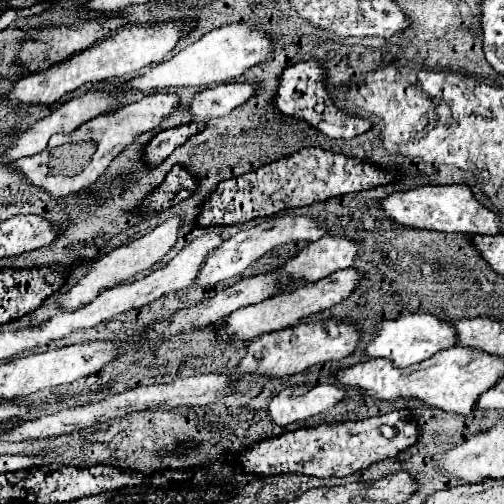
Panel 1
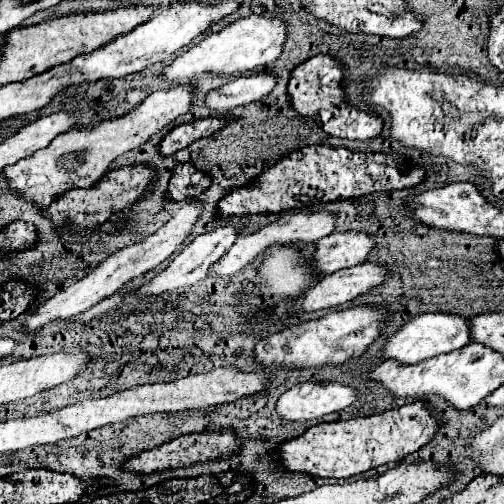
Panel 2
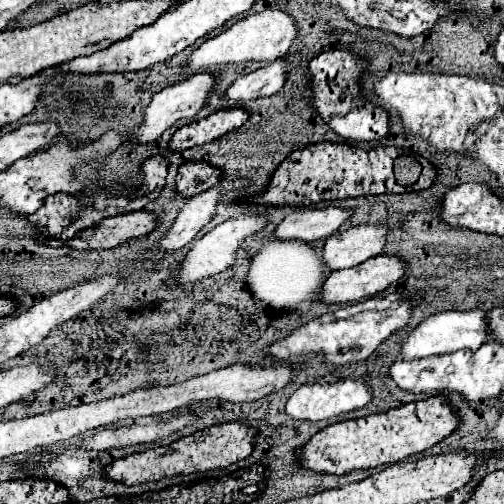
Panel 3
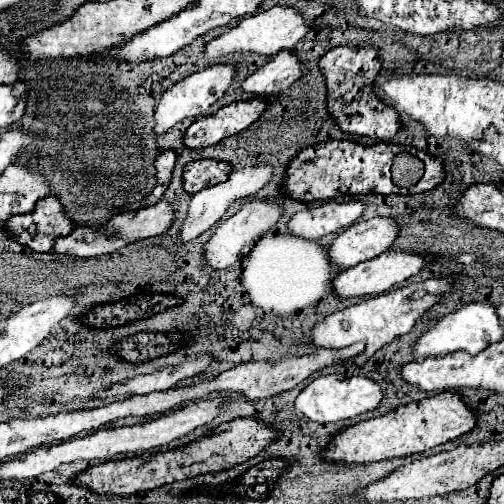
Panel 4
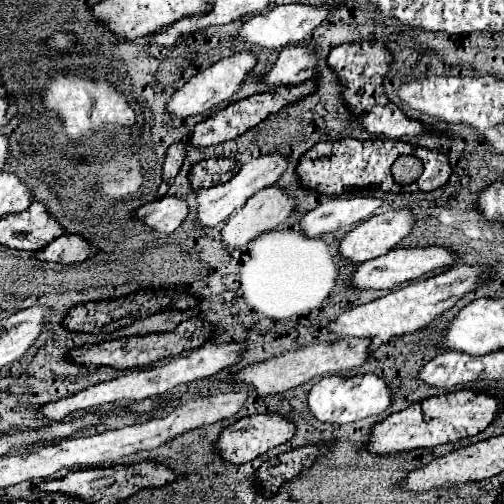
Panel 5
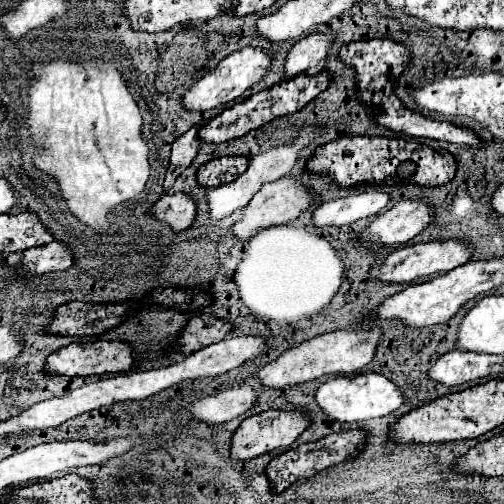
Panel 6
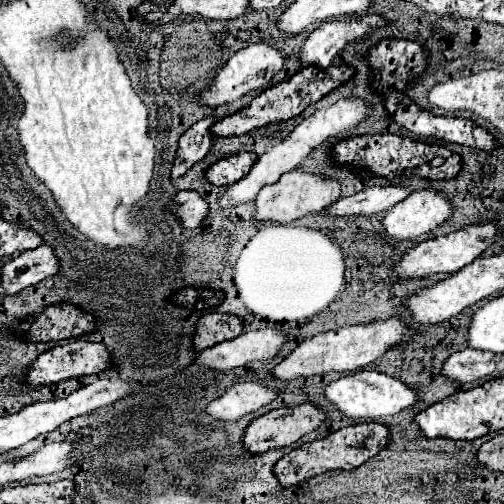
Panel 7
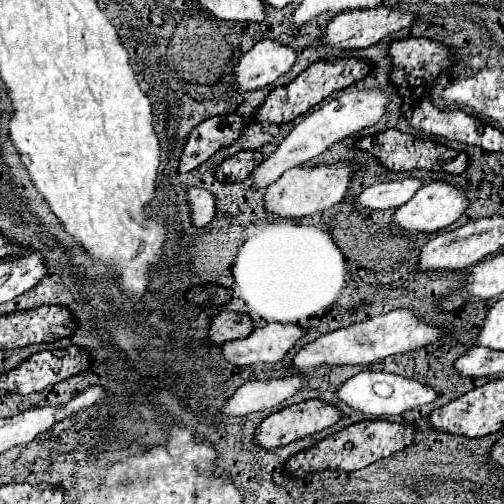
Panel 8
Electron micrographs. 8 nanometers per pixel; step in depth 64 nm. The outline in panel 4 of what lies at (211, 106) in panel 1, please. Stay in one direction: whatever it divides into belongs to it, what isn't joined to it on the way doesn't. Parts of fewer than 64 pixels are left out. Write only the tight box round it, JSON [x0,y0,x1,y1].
[242,50,302,96]

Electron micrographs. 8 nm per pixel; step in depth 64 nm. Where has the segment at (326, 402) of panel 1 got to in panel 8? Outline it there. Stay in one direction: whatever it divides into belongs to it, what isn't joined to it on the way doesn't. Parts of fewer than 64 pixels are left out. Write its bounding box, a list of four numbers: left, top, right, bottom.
[336,372,440,418]

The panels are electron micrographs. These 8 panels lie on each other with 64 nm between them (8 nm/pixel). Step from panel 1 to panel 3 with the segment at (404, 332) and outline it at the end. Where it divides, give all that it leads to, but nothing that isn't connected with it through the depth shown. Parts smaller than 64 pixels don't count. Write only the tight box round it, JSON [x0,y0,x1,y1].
[402,310,490,360]

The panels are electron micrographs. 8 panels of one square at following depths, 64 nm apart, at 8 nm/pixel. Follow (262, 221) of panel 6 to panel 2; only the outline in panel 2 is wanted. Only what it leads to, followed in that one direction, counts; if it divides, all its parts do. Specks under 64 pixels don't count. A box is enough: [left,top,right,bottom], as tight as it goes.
[136,226,240,296]

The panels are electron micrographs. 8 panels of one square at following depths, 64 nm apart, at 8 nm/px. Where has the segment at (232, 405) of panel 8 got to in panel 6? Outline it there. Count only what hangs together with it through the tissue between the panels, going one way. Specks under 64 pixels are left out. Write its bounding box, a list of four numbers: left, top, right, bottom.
[192,386,258,422]

